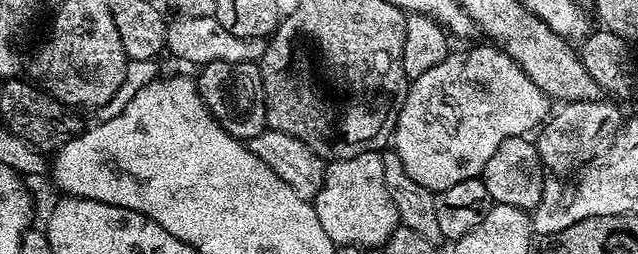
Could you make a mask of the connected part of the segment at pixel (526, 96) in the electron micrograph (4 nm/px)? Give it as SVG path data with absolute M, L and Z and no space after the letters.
M484 44L462 53L450 52L443 63L412 78L409 94L391 134L392 148L403 163L403 171L434 195L447 191L447 187L455 187L455 183L463 183L463 179L480 177L487 159L495 155L503 139L532 134L551 113L550 98L528 78L519 64L496 44Z

